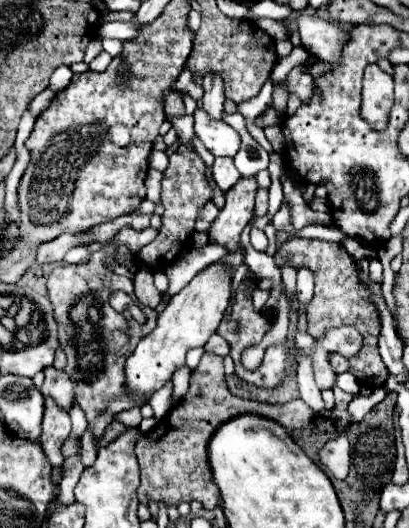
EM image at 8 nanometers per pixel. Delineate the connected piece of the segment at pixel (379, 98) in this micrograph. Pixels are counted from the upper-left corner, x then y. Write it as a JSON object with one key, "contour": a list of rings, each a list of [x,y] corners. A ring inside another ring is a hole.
{"contour":[[[369,64],[363,76],[361,116],[375,128],[387,126],[387,114],[393,106],[393,78],[377,64]]]}

